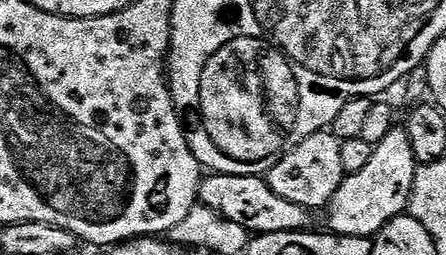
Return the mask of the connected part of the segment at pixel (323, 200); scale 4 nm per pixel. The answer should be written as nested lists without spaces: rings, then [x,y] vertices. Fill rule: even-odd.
[[[327,129],[305,137],[305,141],[298,143],[285,158],[273,165],[265,178],[273,193],[277,193],[277,197],[285,197],[285,201],[293,201],[293,205],[308,209],[326,208],[345,178],[341,165],[340,139]]]

